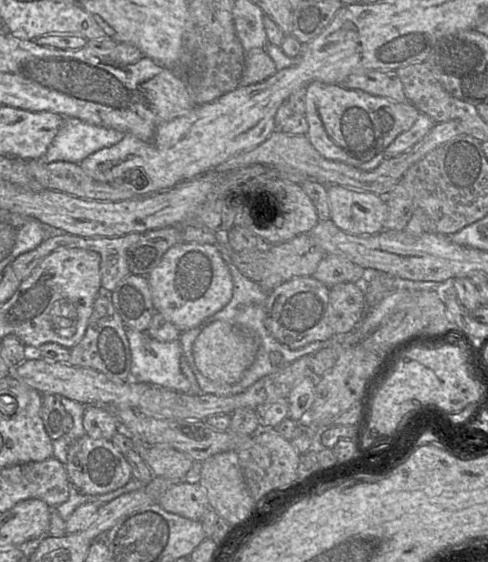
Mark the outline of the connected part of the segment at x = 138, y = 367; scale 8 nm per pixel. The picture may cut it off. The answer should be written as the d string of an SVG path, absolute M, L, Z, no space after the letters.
M133 329L126 330L131 350L131 380L140 383L150 383L180 393L191 393L192 385L181 370L182 348L179 341L161 342L149 336L147 332L139 332Z

